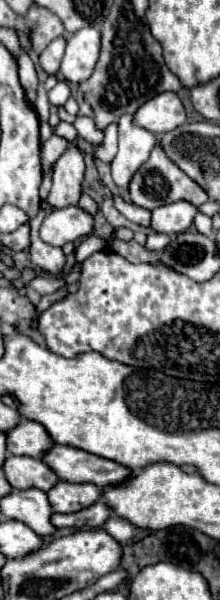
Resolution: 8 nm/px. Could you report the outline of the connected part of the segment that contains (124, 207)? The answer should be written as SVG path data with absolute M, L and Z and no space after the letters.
M118 195L114 197L114 205L116 205L116 209L118 209L126 219L130 219L130 221L134 221L134 223L138 223L138 225L150 227L152 213L150 213L148 209L142 209L142 207L138 207L138 205L132 205L132 203L124 201L124 199L118 197Z

